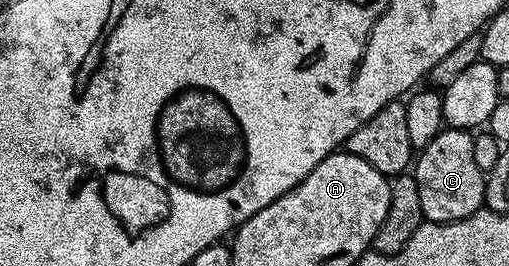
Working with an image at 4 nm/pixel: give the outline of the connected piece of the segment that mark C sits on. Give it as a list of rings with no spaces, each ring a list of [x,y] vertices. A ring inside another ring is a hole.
[[[444,127],[418,153],[413,164],[417,182],[417,194],[421,194],[421,210],[424,221],[433,224],[448,224],[464,220],[484,207],[487,195],[485,173],[473,162],[474,135],[461,128]]]

